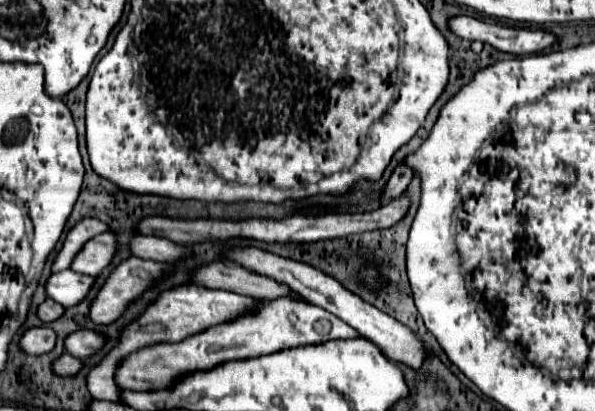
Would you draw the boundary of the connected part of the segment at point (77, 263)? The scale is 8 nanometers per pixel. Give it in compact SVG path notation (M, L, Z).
M101 232L95 238L87 240L85 246L77 252L71 262L71 270L87 276L97 276L109 262L115 252L115 236Z

